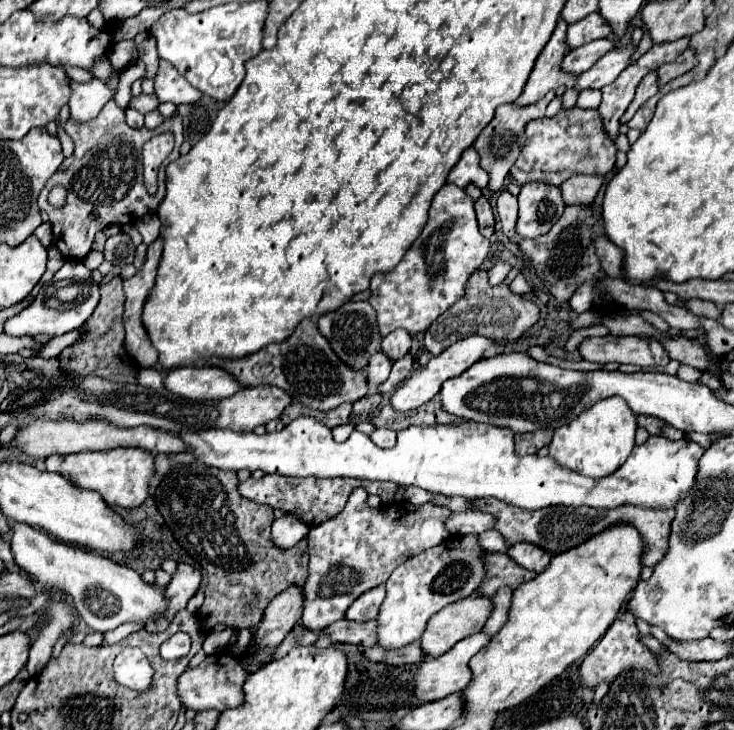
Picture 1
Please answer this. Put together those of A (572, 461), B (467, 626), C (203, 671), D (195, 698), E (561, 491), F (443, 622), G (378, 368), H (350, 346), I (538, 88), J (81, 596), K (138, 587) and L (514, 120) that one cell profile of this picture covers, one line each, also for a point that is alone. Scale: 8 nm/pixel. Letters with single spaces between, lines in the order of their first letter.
A
B F
C D
E
G
H
I
J K
L

